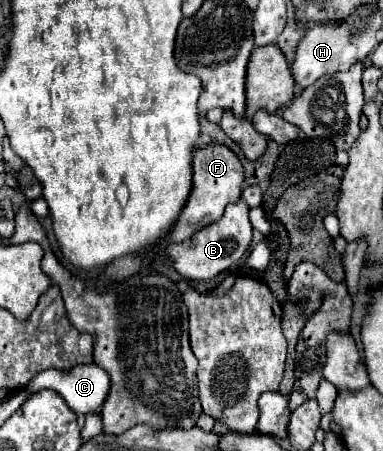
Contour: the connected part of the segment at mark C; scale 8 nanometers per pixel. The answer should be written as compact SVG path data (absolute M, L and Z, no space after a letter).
M79 364L71 370L43 370L37 372L23 388L25 394L51 388L59 392L67 406L75 414L87 414L101 410L101 404L109 392L109 376L97 364Z

